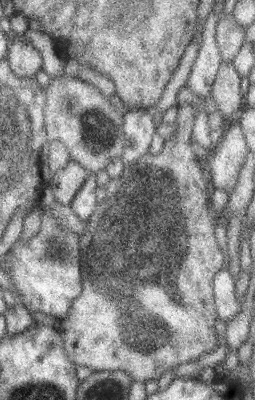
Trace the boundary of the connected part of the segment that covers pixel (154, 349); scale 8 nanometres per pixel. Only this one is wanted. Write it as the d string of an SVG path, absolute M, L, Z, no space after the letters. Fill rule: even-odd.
M190 104L178 107L177 117L173 124L176 127L176 131L169 137L164 138L162 151L157 155L151 155L147 152L133 165L124 167L120 177L108 179L108 182L103 185L105 191L104 200L100 204L96 204L96 207L92 210L91 217L84 223L84 232L77 235L81 290L72 300L67 314L59 321L58 328L58 332L62 334L62 348L64 348L66 358L75 366L84 366L92 370L92 372L120 371L129 376L131 381L145 384L151 379L158 380L160 375L170 368L196 360L203 353L213 352L218 345L218 337L216 337L216 331L214 330L214 323L216 323L217 317L214 311L211 285L214 274L222 268L222 264L226 261L220 247L215 243L213 235L213 229L219 222L219 218L218 214L213 213L210 208L209 194L211 189L208 187L208 176L204 171L203 163L195 157L191 149L193 111L196 110Z

